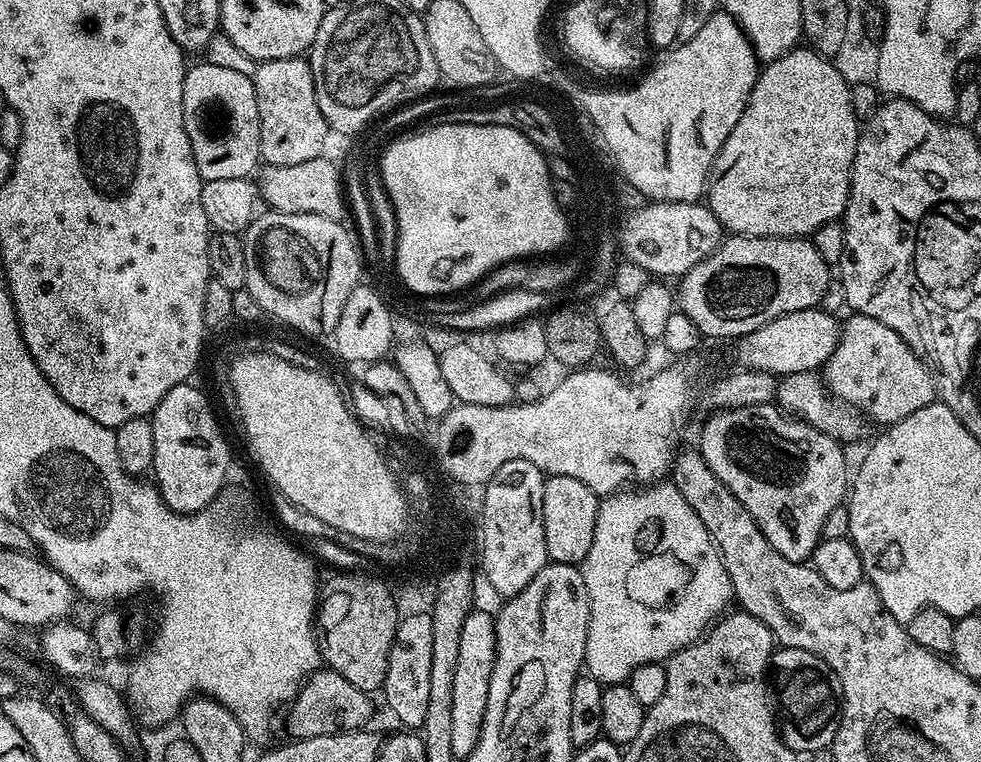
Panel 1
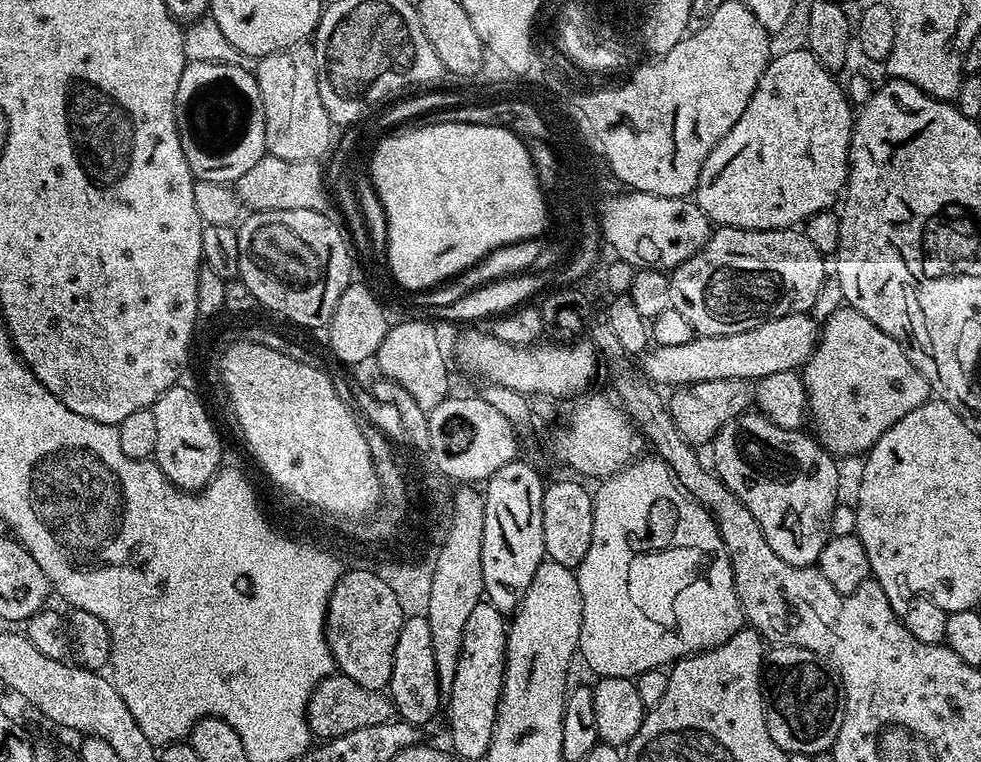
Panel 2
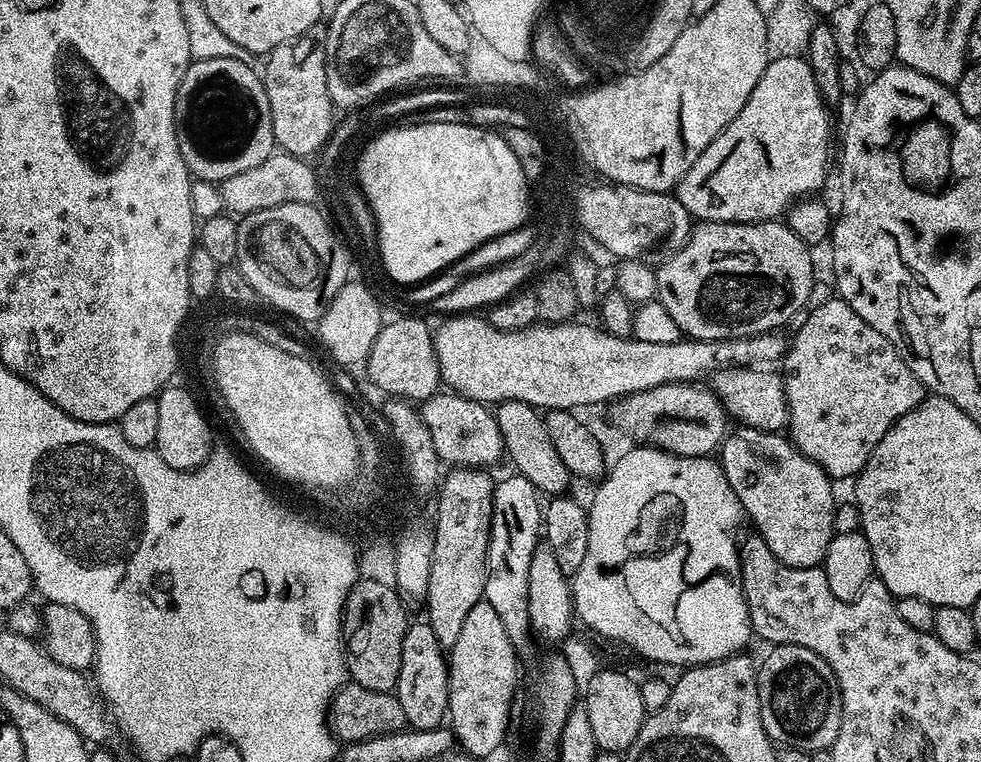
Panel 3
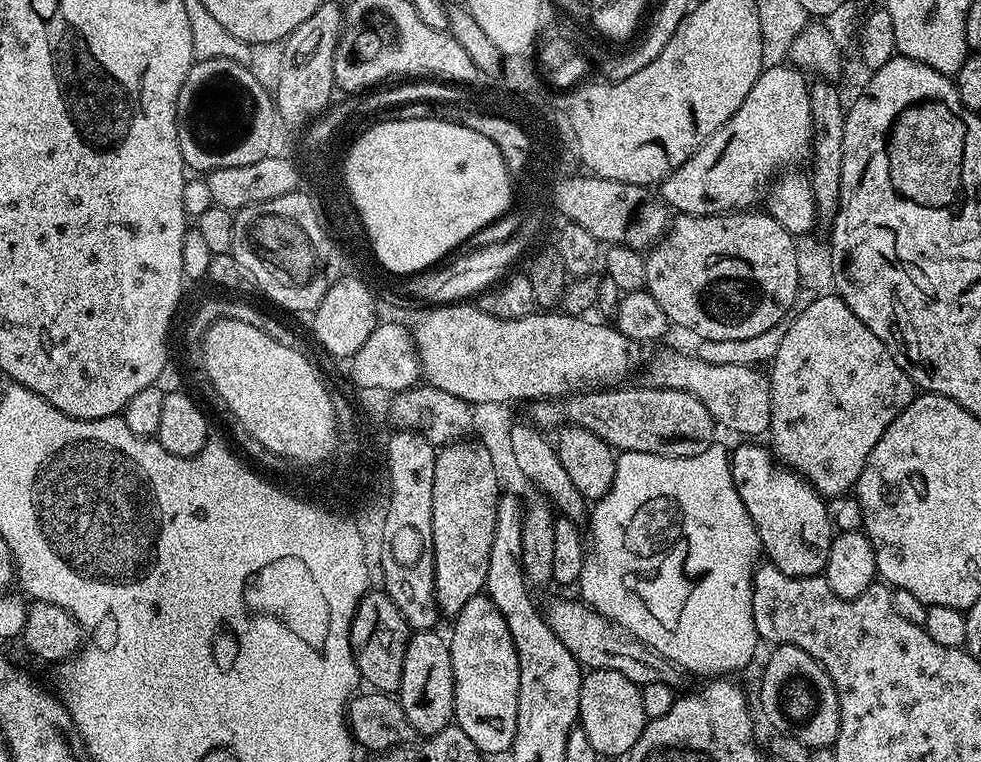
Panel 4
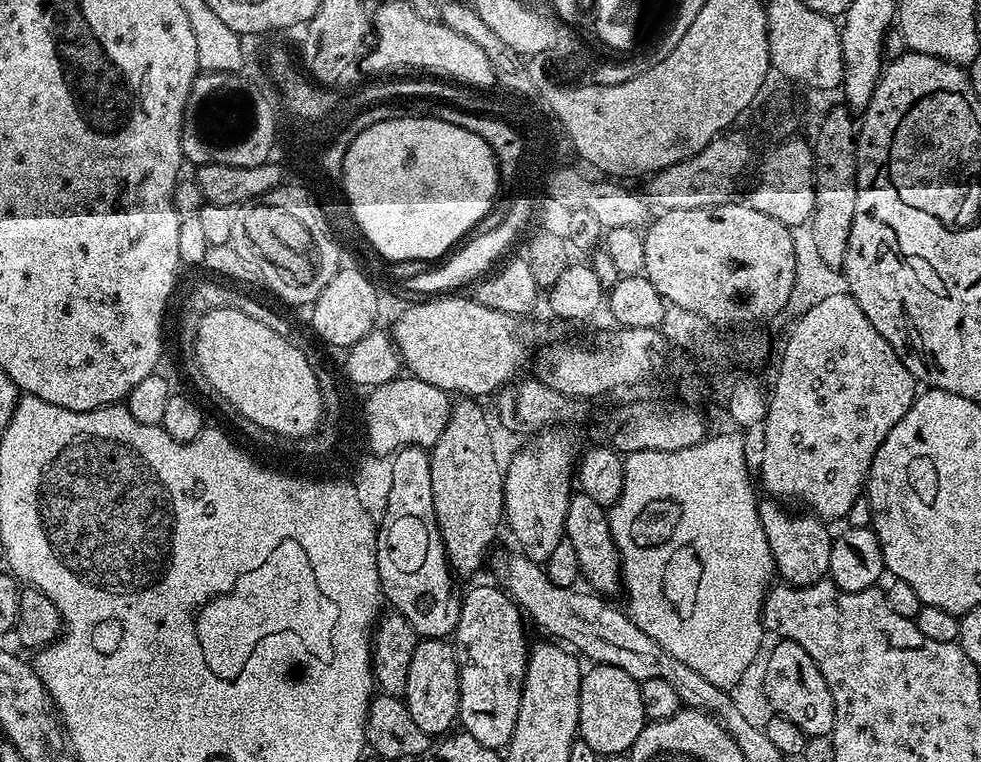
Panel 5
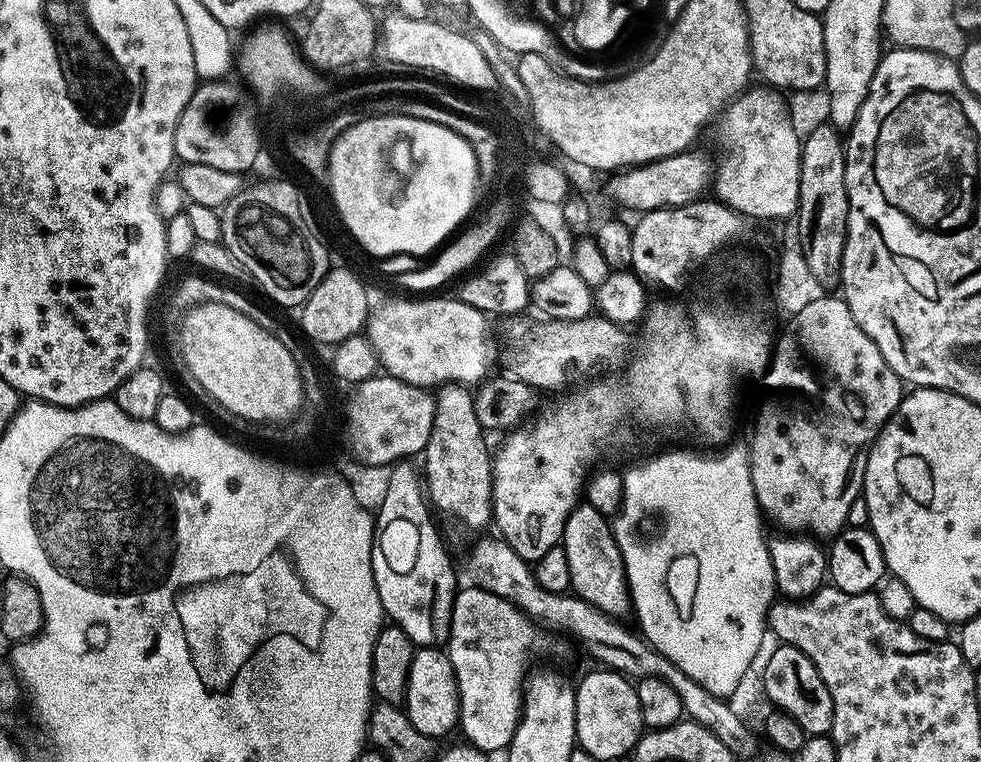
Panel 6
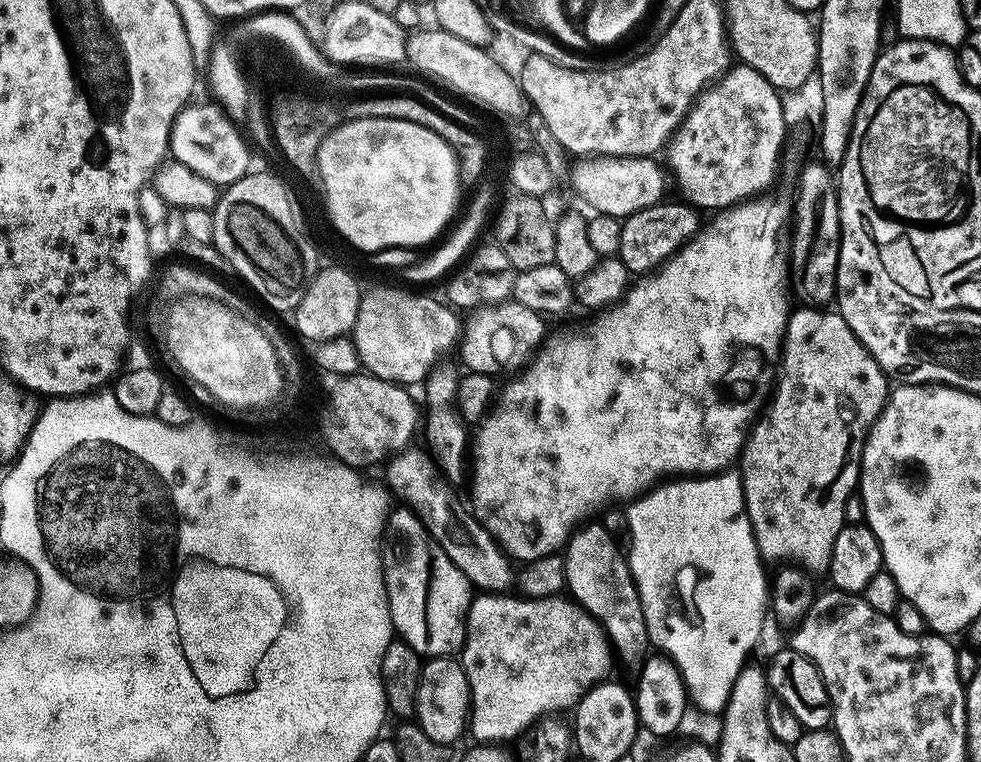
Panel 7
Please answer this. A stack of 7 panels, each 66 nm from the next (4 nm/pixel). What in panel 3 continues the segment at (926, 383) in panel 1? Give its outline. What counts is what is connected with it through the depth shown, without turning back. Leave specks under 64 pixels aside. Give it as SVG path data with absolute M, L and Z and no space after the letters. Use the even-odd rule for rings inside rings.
M839 298L824 300L812 313L810 312L803 317L805 320L801 322L800 329L796 332L796 337L790 340L790 343L787 345L786 355L782 360L782 365L784 364L784 368L782 367L784 393L788 403L786 432L792 443L796 445L797 450L802 454L806 454L806 458L818 462L818 466L822 466L822 470L826 475L833 478L839 478L839 476L849 476L849 478L852 478L859 474L866 466L870 454L876 449L878 442L882 442L882 438L890 431L892 424L910 410L917 408L926 399L926 389L924 383L912 373L910 366L898 354L896 347L885 336L878 334L878 330L874 330L874 326L870 326L863 320L844 300Z

